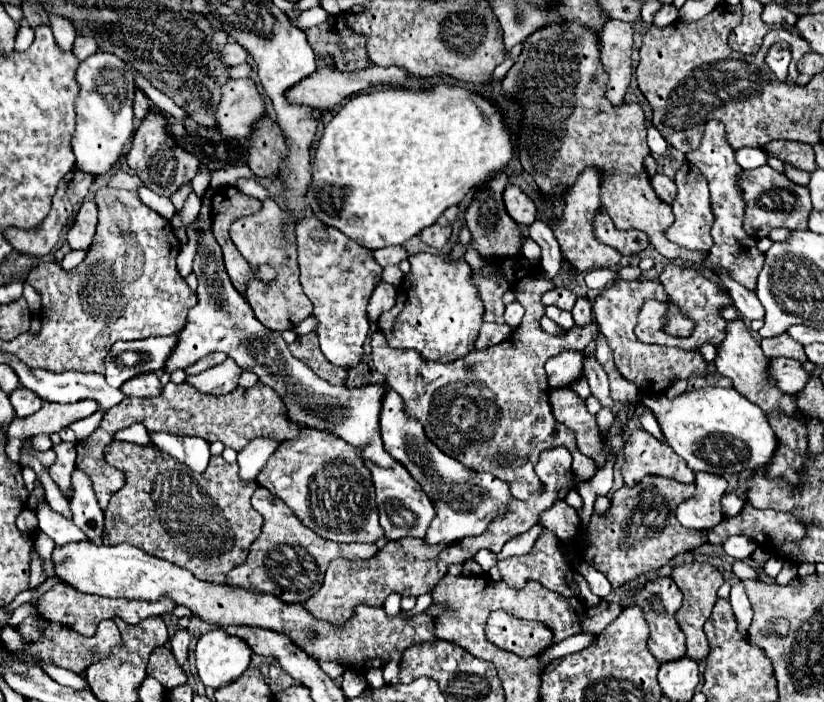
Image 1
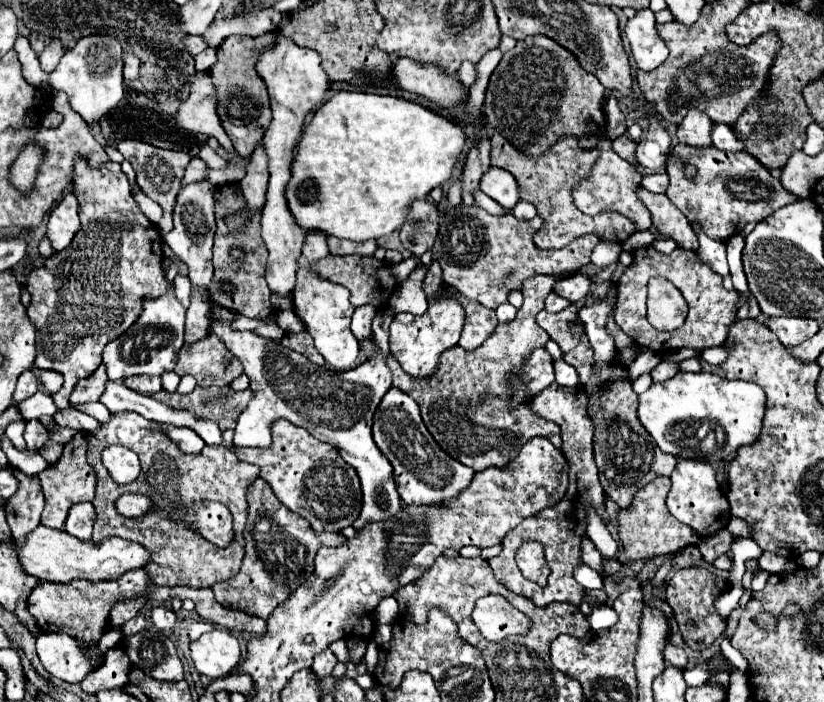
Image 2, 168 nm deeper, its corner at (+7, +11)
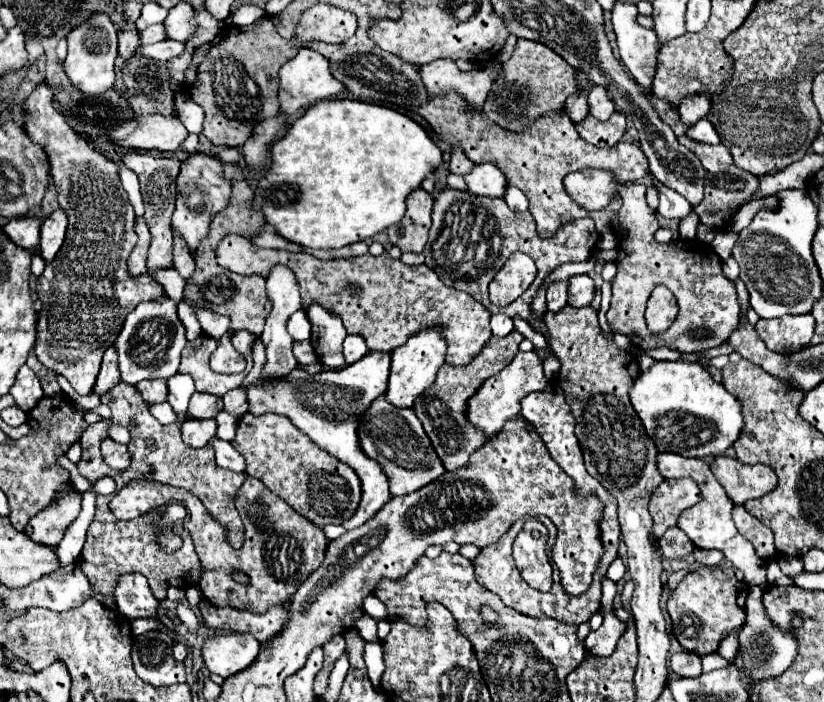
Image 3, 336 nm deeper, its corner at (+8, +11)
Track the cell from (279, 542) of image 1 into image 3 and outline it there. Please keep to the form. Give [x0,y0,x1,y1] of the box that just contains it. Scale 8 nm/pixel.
[200,477,328,613]

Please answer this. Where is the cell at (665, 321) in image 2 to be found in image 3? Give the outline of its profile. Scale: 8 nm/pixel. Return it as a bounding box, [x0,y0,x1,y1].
[646,285,678,333]

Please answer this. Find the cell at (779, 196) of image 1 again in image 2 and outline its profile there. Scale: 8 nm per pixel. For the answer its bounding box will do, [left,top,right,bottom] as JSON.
[666,143,795,241]

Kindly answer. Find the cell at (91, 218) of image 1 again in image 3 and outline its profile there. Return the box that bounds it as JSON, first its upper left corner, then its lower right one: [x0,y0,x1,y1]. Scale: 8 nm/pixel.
[40,209,68,263]

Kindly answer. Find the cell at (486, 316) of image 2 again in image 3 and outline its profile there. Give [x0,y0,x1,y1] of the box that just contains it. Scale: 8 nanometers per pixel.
[216,235,490,365]

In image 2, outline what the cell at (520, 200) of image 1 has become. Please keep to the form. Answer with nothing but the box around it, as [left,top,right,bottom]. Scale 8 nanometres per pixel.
[479,167,519,211]

